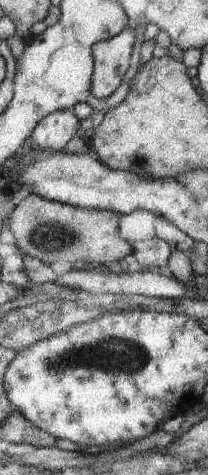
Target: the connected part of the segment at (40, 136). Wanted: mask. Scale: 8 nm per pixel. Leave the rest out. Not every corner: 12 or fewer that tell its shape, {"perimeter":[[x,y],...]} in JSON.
{"perimeter":[[73,110],[38,122],[32,147],[62,152],[81,127]]}

